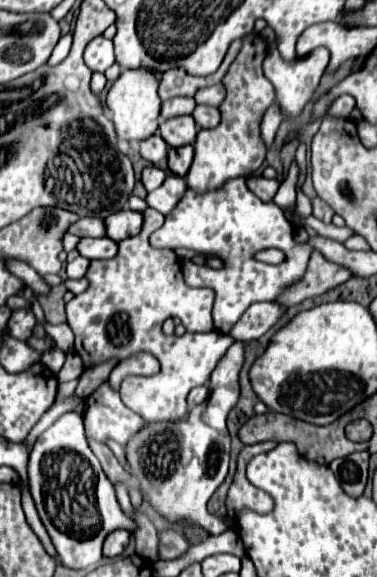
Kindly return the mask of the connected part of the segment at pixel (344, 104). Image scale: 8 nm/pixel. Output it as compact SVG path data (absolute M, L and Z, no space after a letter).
M341 95L339 99L333 101L329 115L339 115L339 117L349 117L349 113L353 111L353 97L351 95Z

